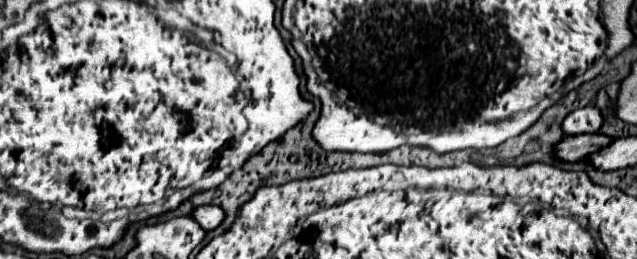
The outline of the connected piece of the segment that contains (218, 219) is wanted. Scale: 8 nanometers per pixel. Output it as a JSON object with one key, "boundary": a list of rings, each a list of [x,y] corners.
{"boundary":[[[199,206],[193,210],[193,220],[197,220],[203,230],[215,230],[225,220],[225,210],[219,206]]]}

